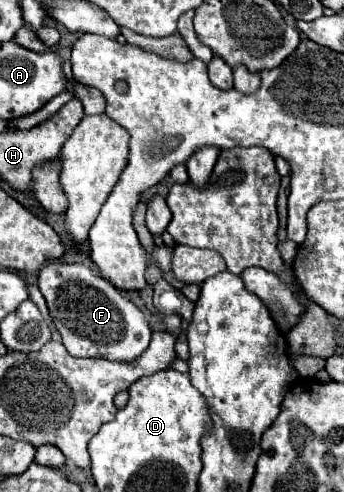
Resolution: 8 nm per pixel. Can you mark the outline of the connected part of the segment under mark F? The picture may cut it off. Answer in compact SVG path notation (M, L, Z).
M47 263L39 271L39 289L63 345L73 357L101 357L107 361L133 363L147 349L151 327L143 311L83 263Z

